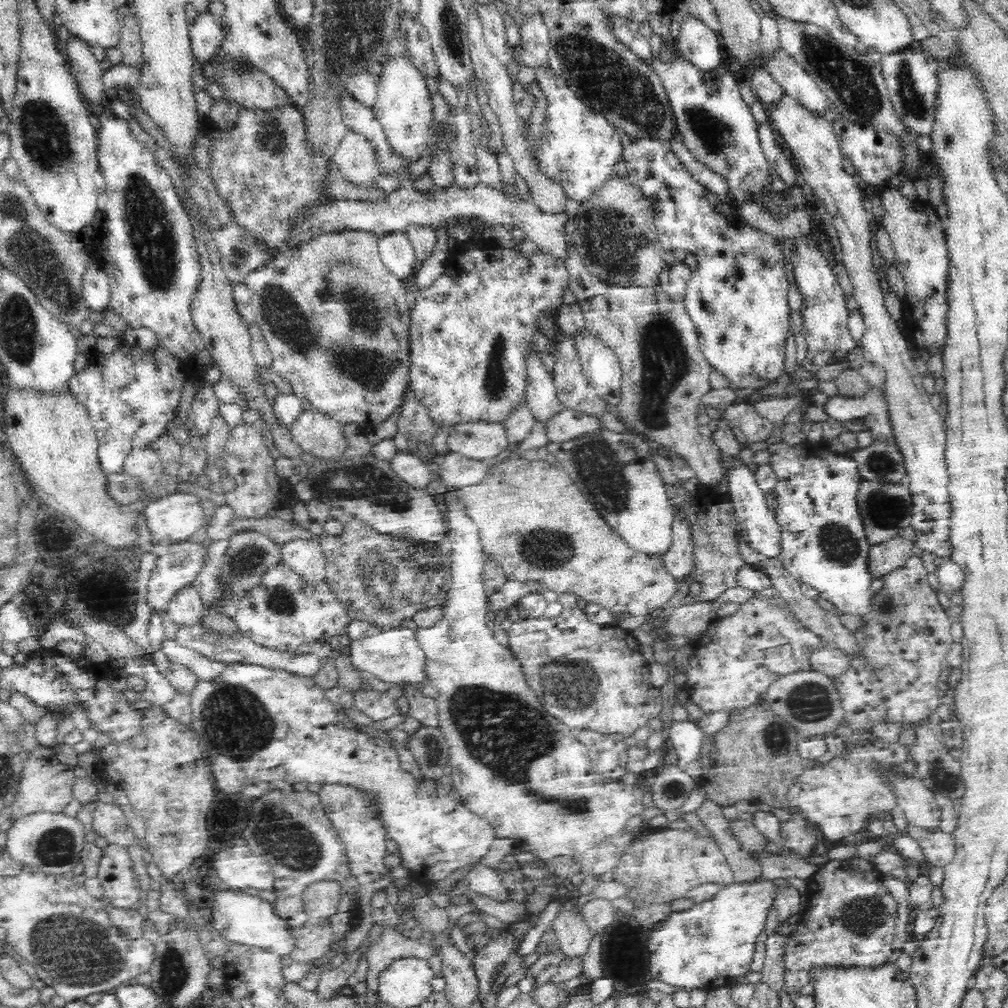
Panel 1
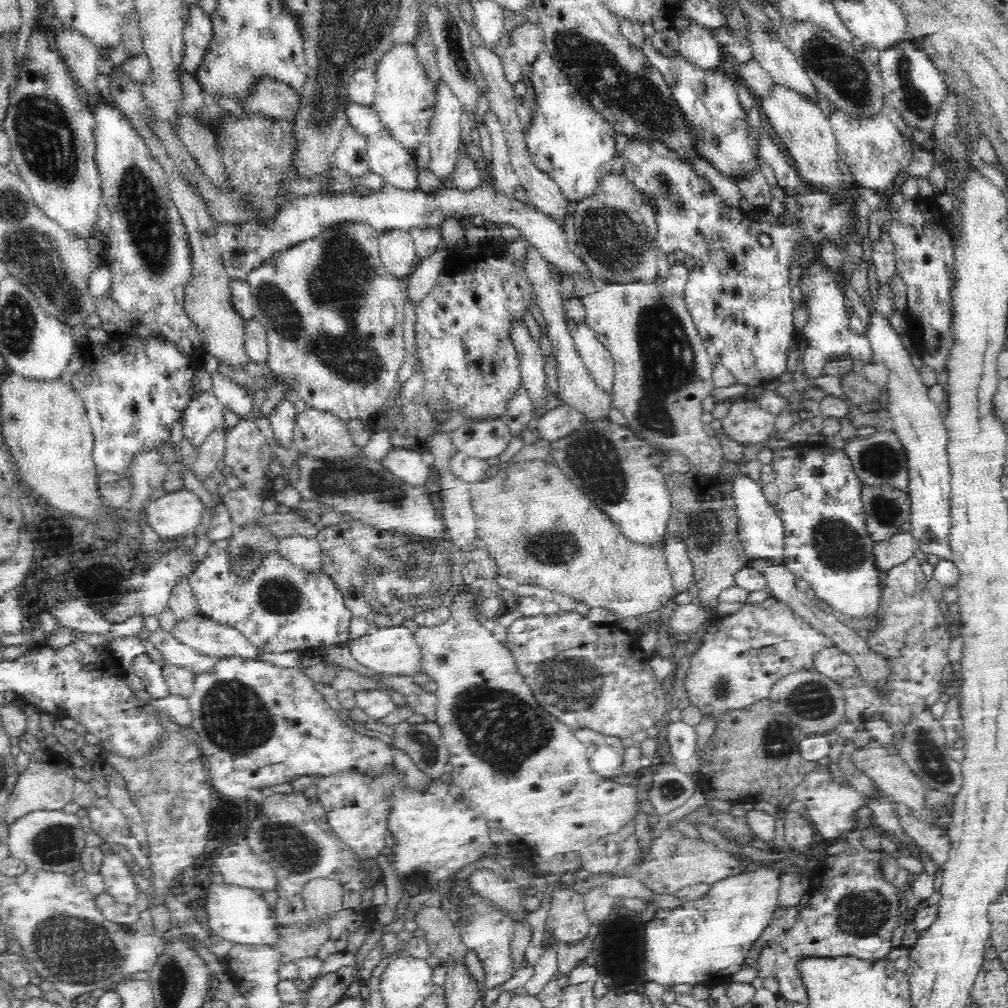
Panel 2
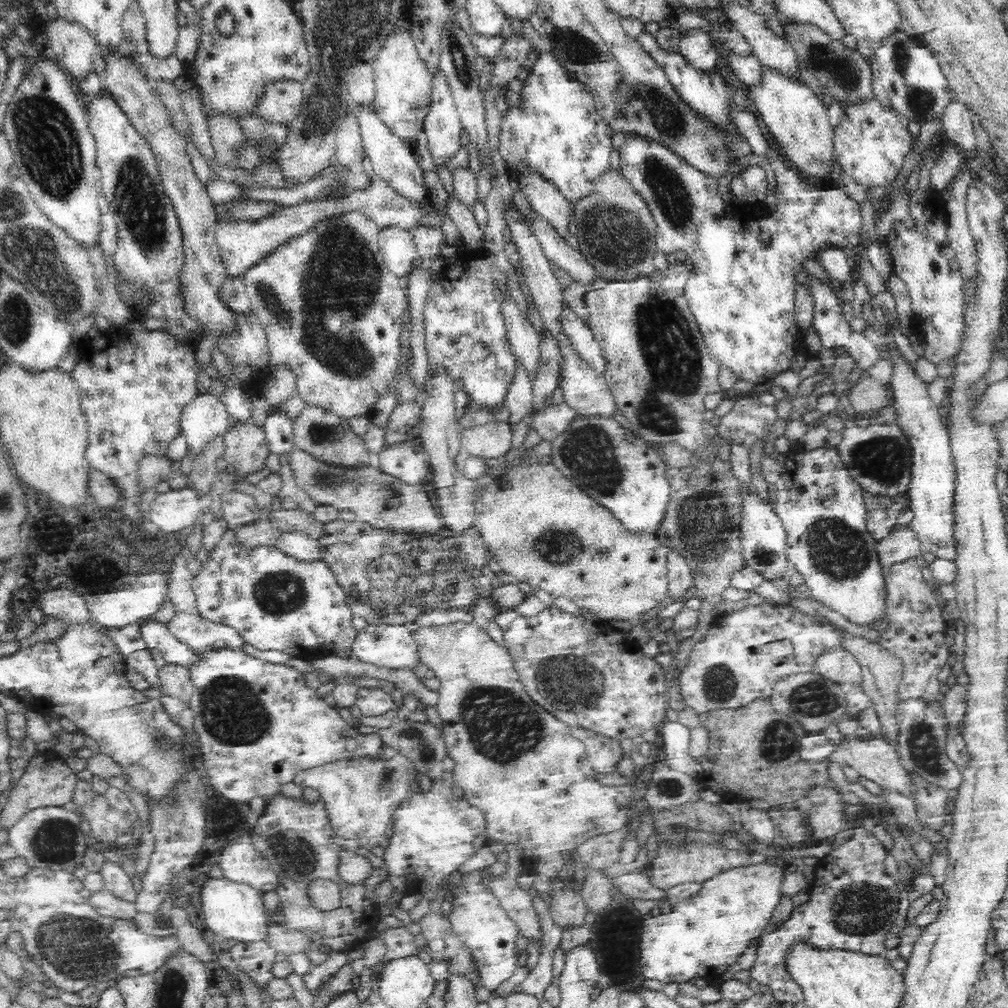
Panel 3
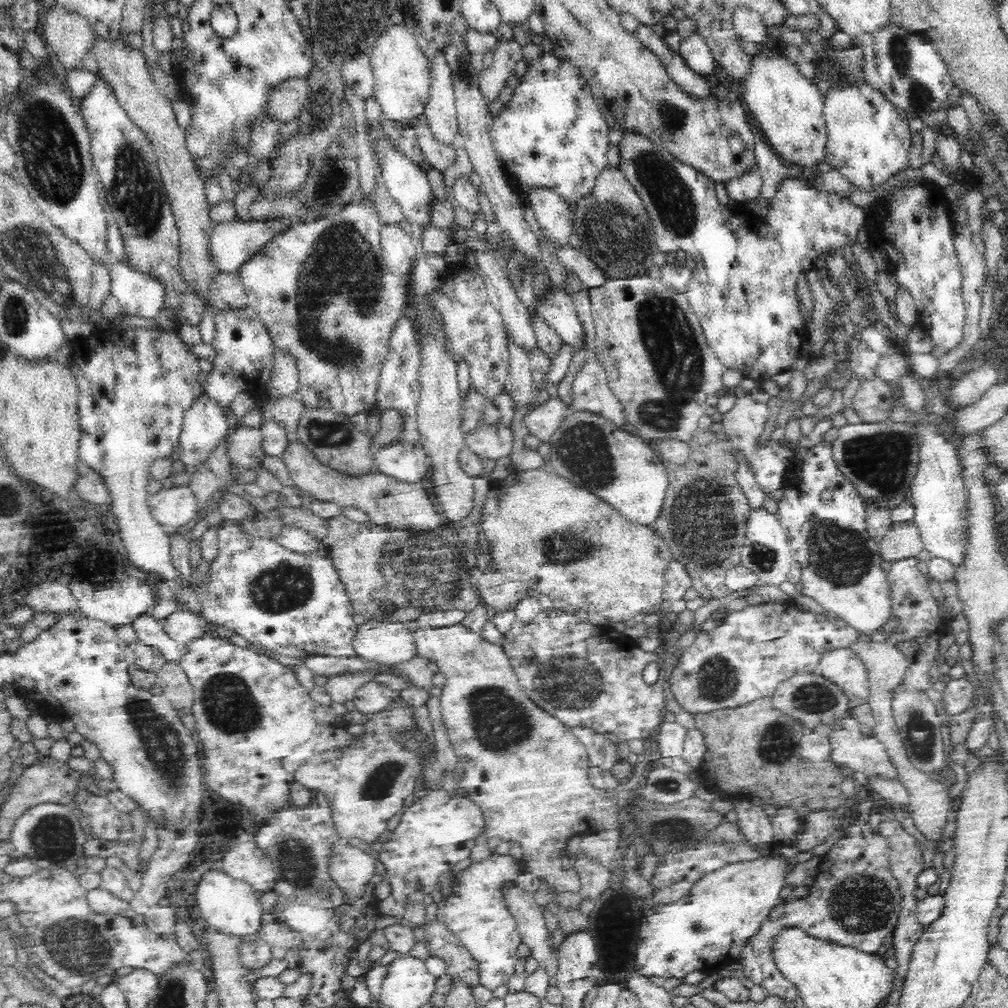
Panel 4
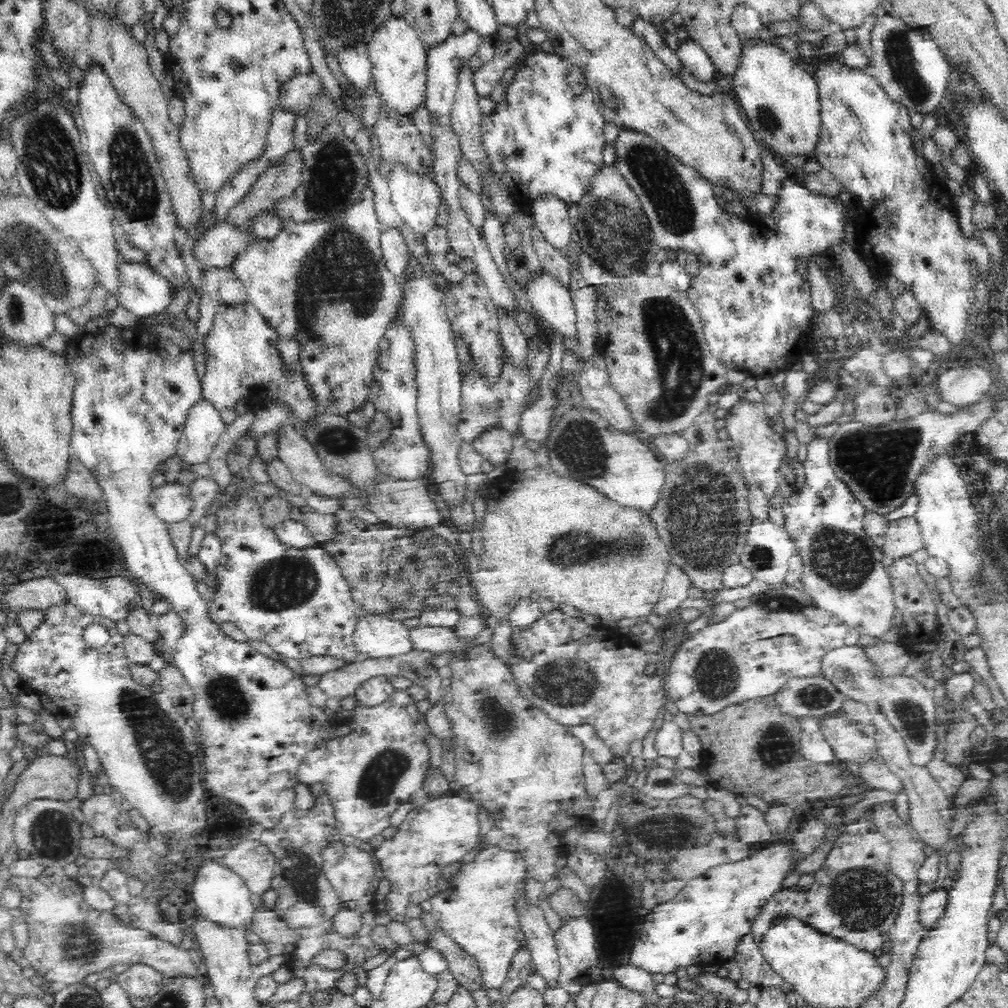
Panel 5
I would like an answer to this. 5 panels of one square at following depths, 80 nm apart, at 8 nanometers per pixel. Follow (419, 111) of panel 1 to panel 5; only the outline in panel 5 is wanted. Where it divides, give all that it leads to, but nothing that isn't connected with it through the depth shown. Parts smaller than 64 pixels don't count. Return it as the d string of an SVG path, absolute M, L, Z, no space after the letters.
M393 15L368 42L367 54L373 69L374 88L380 94L384 108L400 117L411 117L419 105L425 104L428 83L427 50L417 32L403 17Z

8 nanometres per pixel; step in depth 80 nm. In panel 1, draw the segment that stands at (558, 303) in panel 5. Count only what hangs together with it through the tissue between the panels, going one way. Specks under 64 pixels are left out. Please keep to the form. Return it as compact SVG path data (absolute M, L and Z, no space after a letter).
M586 330L576 336L581 369L595 393L612 406L622 402L622 367L618 355Z

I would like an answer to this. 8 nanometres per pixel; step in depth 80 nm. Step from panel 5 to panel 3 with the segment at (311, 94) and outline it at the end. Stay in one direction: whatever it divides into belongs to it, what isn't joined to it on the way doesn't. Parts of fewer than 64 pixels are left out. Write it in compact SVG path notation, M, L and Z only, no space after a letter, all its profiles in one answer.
M276 81L264 84L264 92L256 102L252 113L268 123L291 123L304 100L302 84L291 81Z

